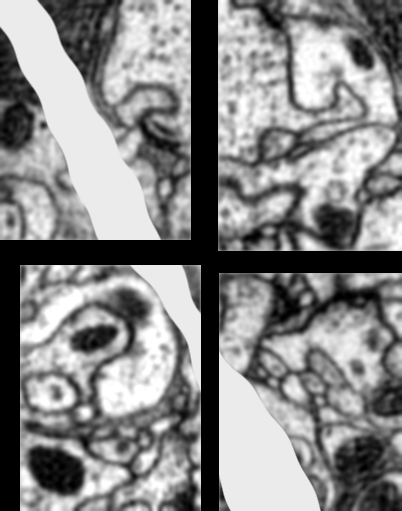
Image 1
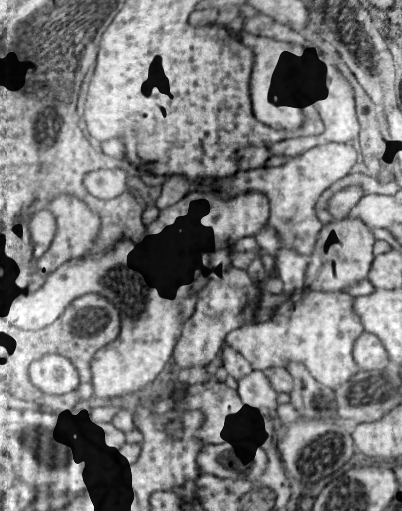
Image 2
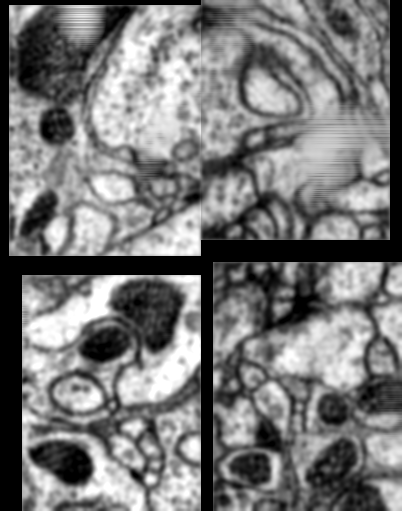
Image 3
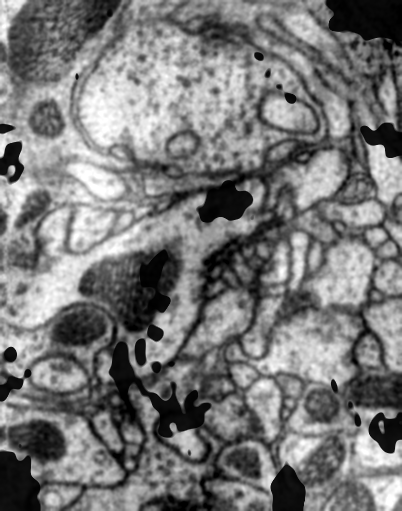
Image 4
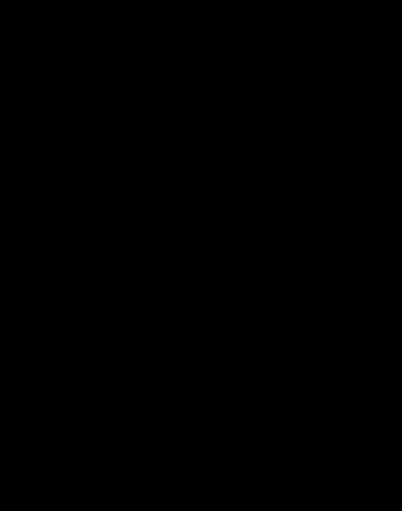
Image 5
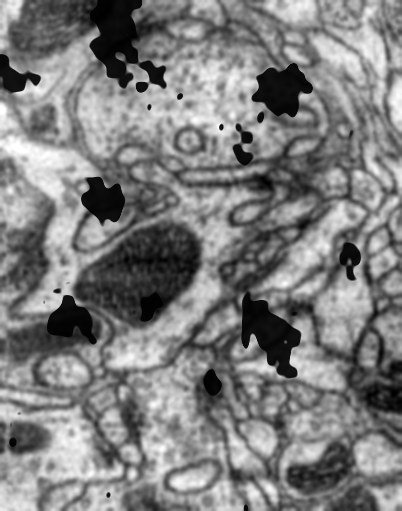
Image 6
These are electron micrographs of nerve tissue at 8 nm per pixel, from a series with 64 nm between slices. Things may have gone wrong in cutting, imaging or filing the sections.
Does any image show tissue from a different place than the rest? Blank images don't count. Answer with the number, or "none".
none

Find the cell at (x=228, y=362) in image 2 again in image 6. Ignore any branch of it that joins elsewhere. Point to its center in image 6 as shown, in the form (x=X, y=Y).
(x=255, y=388)

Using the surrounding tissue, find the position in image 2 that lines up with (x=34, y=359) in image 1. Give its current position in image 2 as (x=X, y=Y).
(x=40, y=337)

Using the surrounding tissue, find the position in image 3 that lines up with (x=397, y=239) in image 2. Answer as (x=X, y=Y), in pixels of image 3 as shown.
(x=385, y=223)

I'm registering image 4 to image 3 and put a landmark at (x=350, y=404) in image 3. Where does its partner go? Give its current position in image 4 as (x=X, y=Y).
(x=338, y=398)

